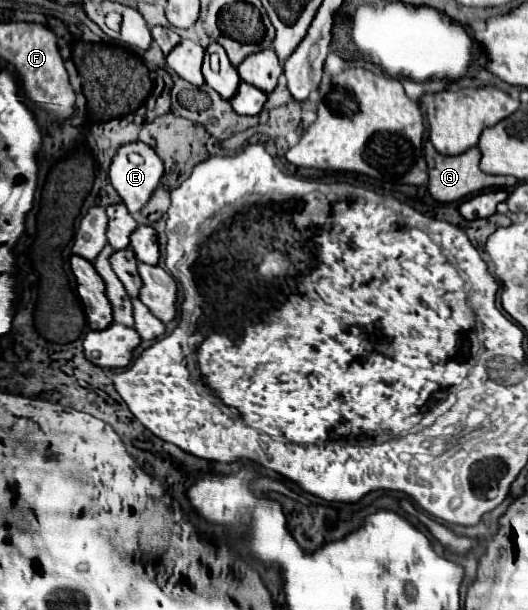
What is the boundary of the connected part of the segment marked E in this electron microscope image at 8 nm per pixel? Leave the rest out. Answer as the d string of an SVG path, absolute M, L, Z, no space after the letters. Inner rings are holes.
M135 141L135 143L127 143L123 147L119 147L117 155L113 157L113 163L109 167L109 179L111 185L115 187L115 191L121 195L125 207L129 209L131 215L139 213L147 201L151 199L153 191L157 189L159 181L163 177L163 161L157 157L157 153L145 145L143 141Z

